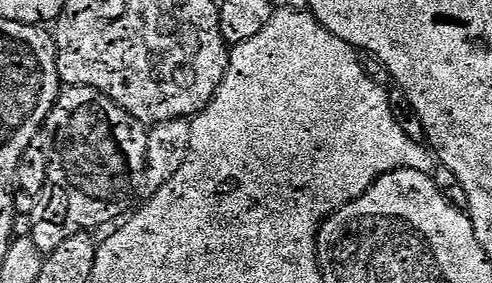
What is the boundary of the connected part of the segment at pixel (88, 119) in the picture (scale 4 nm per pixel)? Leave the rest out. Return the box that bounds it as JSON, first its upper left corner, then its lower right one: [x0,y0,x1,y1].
[29,84,148,254]

